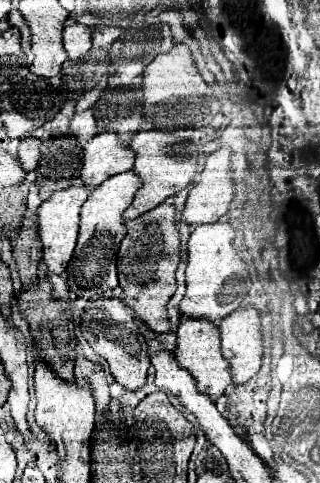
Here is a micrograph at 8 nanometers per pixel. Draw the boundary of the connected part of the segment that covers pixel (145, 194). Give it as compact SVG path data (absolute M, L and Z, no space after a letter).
M150 129L150 131L138 131L130 141L130 149L136 155L132 171L142 181L142 187L136 191L132 205L122 213L124 221L140 217L142 213L150 211L154 205L160 205L166 197L176 195L180 189L184 189L188 183L196 179L194 169L196 169L198 151L194 151L190 139L182 139L176 133L162 133L158 129Z

